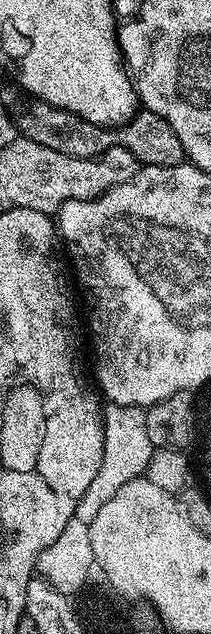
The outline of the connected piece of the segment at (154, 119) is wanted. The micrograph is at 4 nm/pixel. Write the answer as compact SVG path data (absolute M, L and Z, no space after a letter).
M33 102L33 105L19 118L19 132L22 137L31 142L39 142L39 146L47 146L51 150L59 150L59 154L67 154L75 158L90 160L103 155L112 148L122 148L135 154L138 165L154 164L155 166L171 166L180 164L183 160L181 143L175 138L175 132L159 114L138 111L126 124L117 128L104 128L98 124L87 122L73 112L56 108L50 104Z

